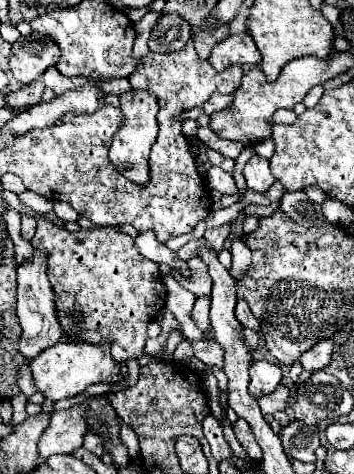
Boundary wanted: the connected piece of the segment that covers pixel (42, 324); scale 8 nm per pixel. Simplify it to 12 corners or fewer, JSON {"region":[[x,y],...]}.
{"region":[[45,255],[17,269],[17,387],[37,393],[29,361],[61,339]]}

